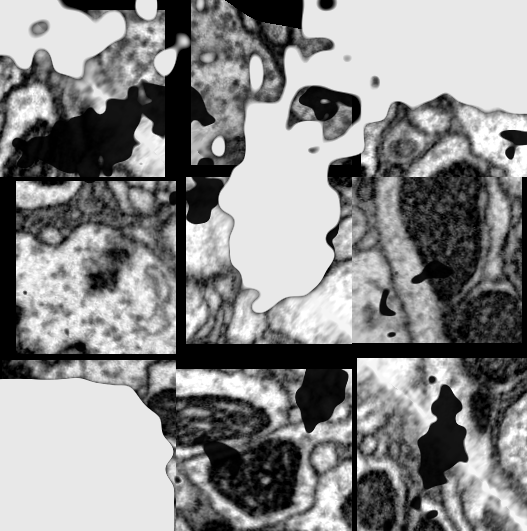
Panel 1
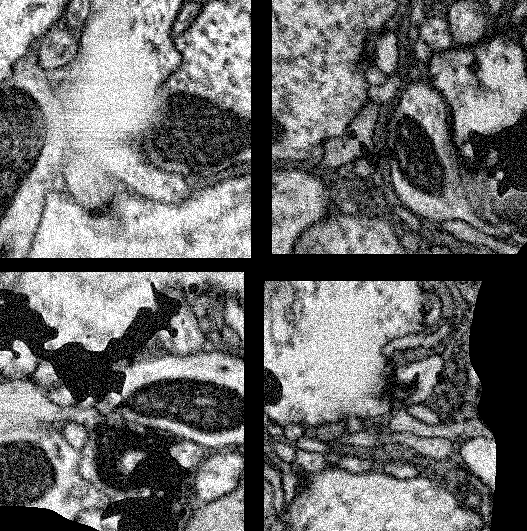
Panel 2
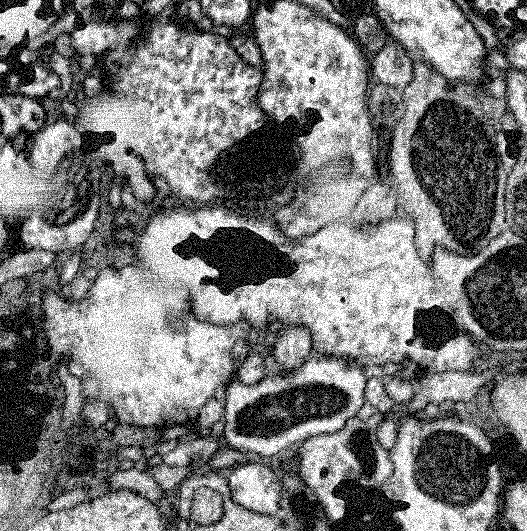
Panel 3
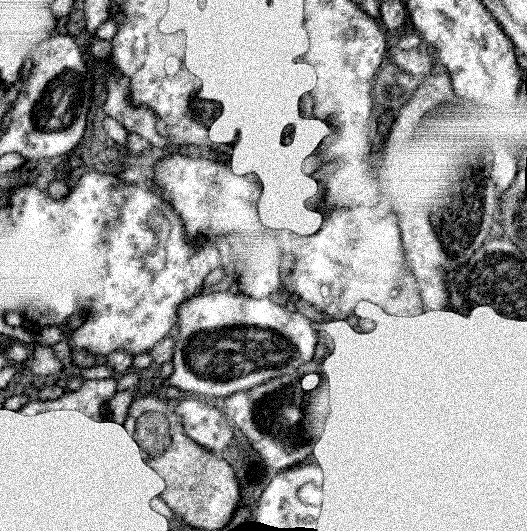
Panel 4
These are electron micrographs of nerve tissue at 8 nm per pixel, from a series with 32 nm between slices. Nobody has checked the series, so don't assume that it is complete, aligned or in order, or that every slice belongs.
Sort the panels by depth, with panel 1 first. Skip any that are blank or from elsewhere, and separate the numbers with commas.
1, 4, 2, 3

